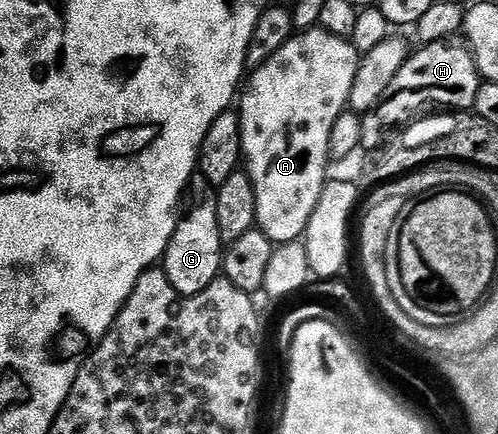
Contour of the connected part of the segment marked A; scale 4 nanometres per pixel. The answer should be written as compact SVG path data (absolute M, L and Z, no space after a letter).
M320 28L303 30L294 33L287 44L275 52L275 56L256 67L244 83L239 98L243 170L255 188L256 229L262 230L274 244L298 241L304 235L308 221L319 204L320 194L327 181L325 164L330 163L329 141L332 129L337 119L347 110L358 61L358 52L350 39L336 38Z

